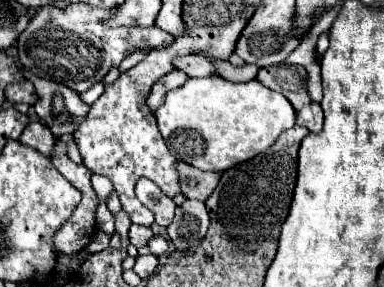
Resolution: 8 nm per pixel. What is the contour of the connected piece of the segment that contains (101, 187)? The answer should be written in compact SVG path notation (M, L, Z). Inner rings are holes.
M92 176L92 186L94 186L94 190L96 190L96 194L98 194L98 198L102 200L102 202L106 202L108 198L110 198L110 194L114 192L114 186L112 186L112 182L106 178L106 176Z

